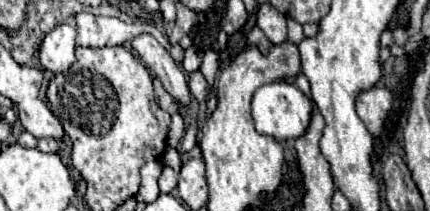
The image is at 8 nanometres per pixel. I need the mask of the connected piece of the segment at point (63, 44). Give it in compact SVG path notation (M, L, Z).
M68 23L56 25L52 31L48 31L38 47L38 67L54 75L66 73L68 67L76 63L74 39L76 39L76 29Z

